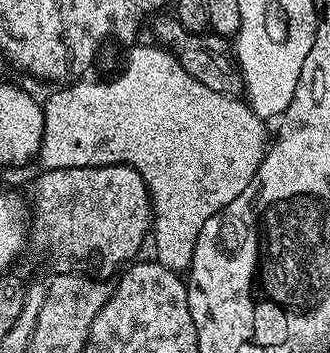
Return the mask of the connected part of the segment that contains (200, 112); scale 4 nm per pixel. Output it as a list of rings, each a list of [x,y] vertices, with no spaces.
[[[141,46],[128,48],[129,60],[121,75],[114,79],[106,83],[74,81],[54,90],[57,92],[44,104],[45,128],[39,163],[46,171],[105,167],[109,163],[125,163],[135,169],[139,177],[143,177],[149,200],[153,202],[151,247],[153,243],[156,262],[172,271],[185,273],[193,260],[195,241],[199,241],[203,225],[251,185],[251,177],[255,177],[263,161],[271,135],[265,132],[266,120],[260,119],[244,98],[207,89],[203,81],[195,81],[164,47]]]

